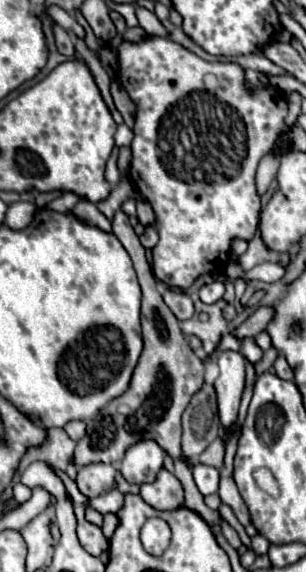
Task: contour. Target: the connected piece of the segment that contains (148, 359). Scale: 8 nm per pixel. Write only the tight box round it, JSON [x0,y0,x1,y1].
[73,211,203,467]

